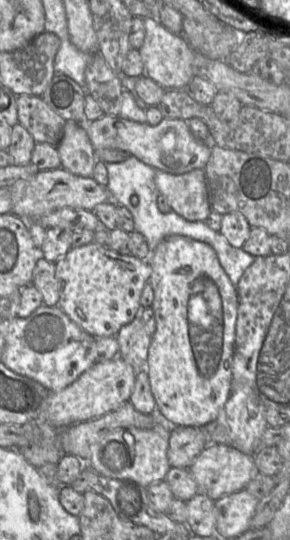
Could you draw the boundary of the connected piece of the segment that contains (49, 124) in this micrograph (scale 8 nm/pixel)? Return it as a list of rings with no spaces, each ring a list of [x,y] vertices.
[[[21,94],[16,100],[18,123],[22,125],[33,137],[36,143],[48,143],[57,146],[60,142],[66,120],[54,112],[41,96]]]

